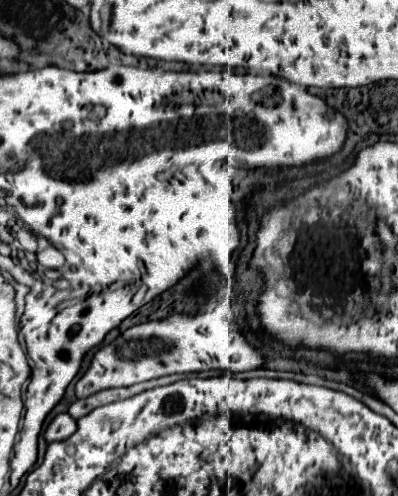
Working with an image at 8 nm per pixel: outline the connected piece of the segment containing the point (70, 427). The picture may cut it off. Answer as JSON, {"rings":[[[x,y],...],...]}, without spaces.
{"rings":[[[64,412],[64,414],[58,414],[58,416],[50,422],[44,438],[46,438],[48,442],[56,442],[56,440],[70,438],[74,432],[76,432],[76,420]]]}

